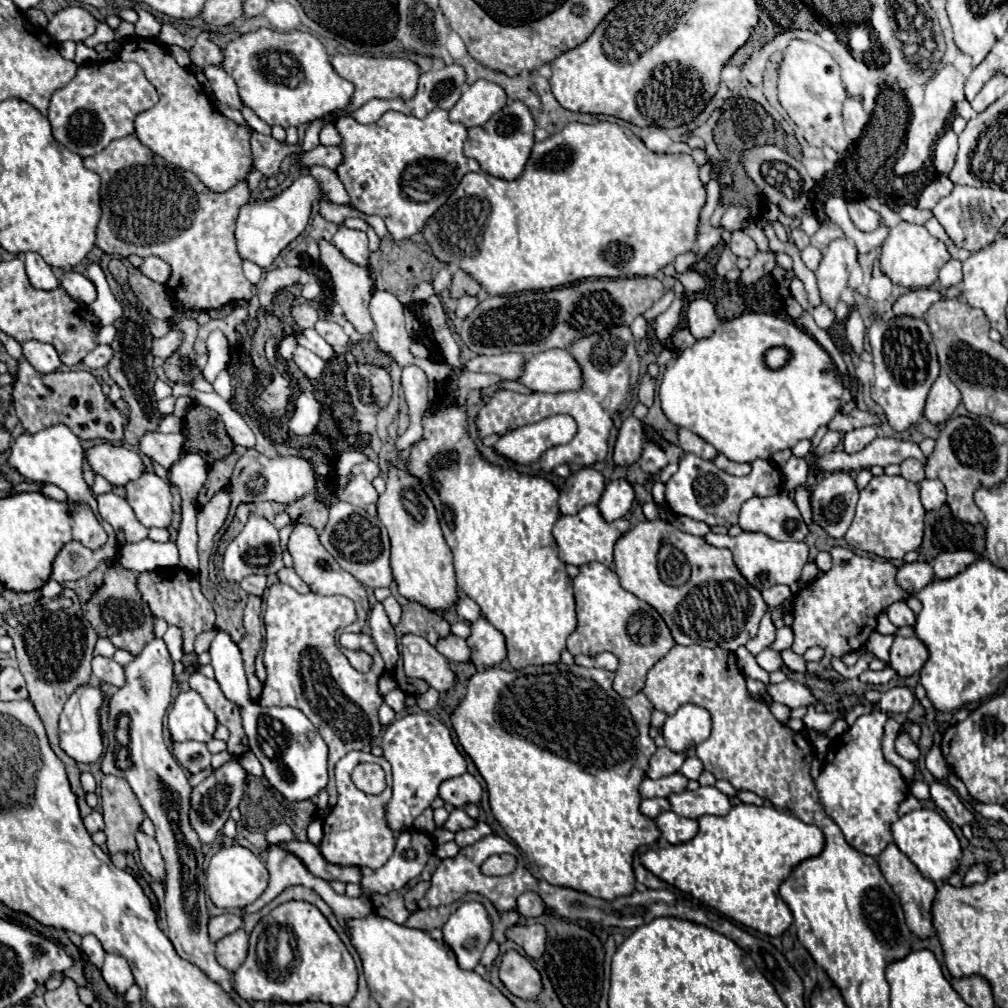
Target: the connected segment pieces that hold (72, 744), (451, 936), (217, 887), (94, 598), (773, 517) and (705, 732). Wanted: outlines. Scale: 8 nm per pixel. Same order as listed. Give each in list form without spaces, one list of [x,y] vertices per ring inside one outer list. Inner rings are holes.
[[[82,685],[66,701],[64,711],[60,715],[60,723],[58,723],[60,747],[64,749],[66,755],[70,755],[78,763],[94,763],[104,753],[102,737],[100,737],[100,721],[98,721],[98,709],[100,709],[102,699],[104,697],[98,685]]]
[[[462,903],[442,927],[444,943],[454,951],[460,969],[474,969],[492,939],[492,925],[482,903]]]
[[[242,845],[222,847],[208,863],[206,869],[206,895],[220,909],[242,909],[254,903],[268,887],[268,871],[264,861]]]
[[[108,559],[100,563],[90,575],[78,581],[68,581],[62,583],[64,587],[70,587],[76,591],[82,603],[84,617],[92,623],[94,631],[98,637],[106,637],[112,641],[114,647],[126,649],[132,655],[138,655],[146,643],[154,639],[152,627],[154,627],[154,617],[146,603],[140,597],[140,591],[136,589],[136,575],[122,567],[118,559]]]
[[[786,491],[772,497],[752,497],[740,509],[742,531],[758,531],[776,541],[802,541],[808,525]]]
[[[686,703],[674,715],[666,717],[662,735],[670,751],[688,753],[704,739],[708,739],[710,729],[712,729],[710,713],[698,705]]]

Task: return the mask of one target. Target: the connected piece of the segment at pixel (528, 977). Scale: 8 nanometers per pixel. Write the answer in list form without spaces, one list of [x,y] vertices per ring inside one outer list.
[[[510,949],[502,955],[500,979],[508,991],[520,999],[536,999],[542,991],[540,973],[516,949]]]

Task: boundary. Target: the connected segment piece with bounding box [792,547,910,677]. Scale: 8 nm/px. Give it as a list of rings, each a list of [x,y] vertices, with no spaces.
[[[834,547],[832,569],[814,583],[806,585],[794,599],[794,645],[792,651],[804,655],[810,647],[820,647],[824,657],[818,663],[808,661],[808,675],[820,677],[824,669],[832,667],[832,657],[856,651],[866,645],[868,637],[876,629],[880,611],[896,601],[906,601],[910,595],[896,583],[896,567],[890,561],[878,561],[872,557],[856,555],[848,547]]]

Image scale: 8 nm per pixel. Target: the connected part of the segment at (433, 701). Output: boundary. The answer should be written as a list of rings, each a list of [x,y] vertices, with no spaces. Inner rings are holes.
[[[430,687],[426,693],[416,695],[416,705],[418,705],[422,711],[432,711],[432,709],[438,705],[438,691]]]

